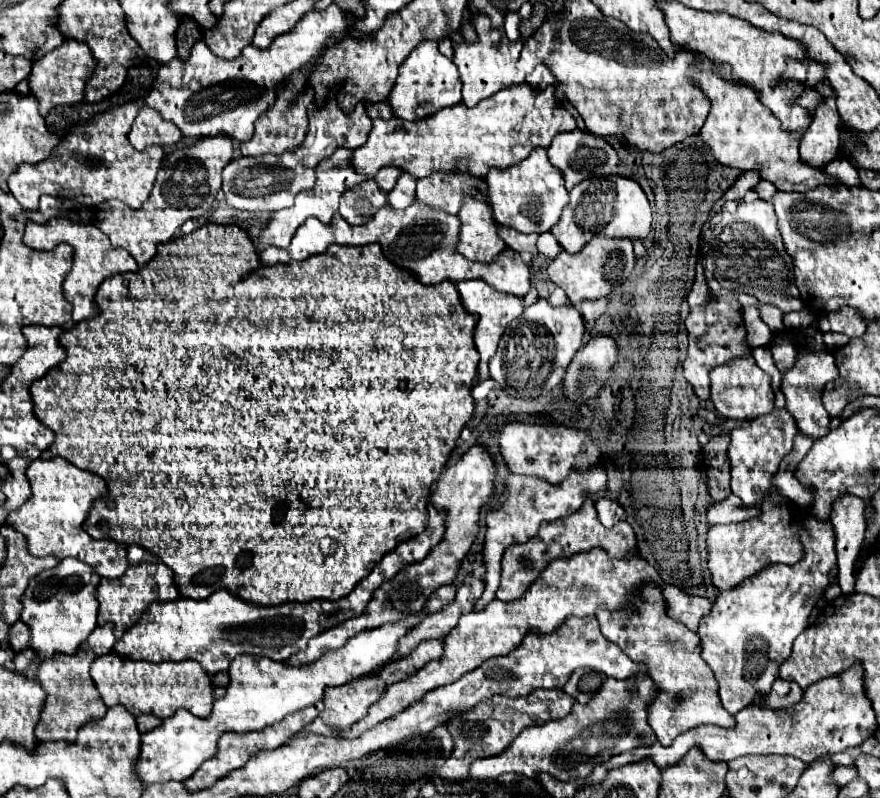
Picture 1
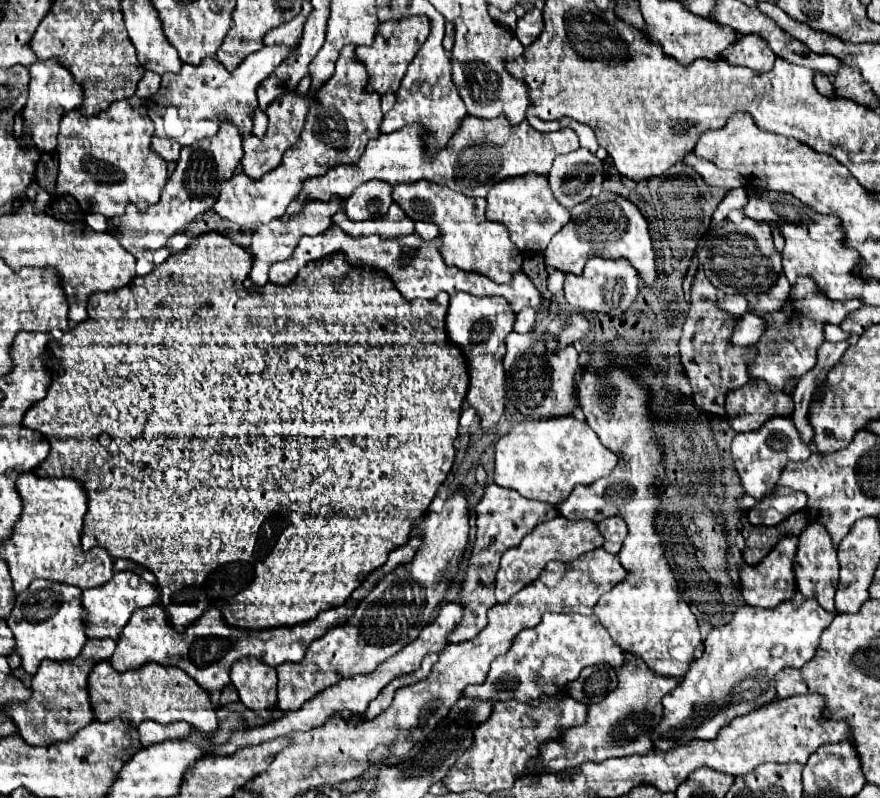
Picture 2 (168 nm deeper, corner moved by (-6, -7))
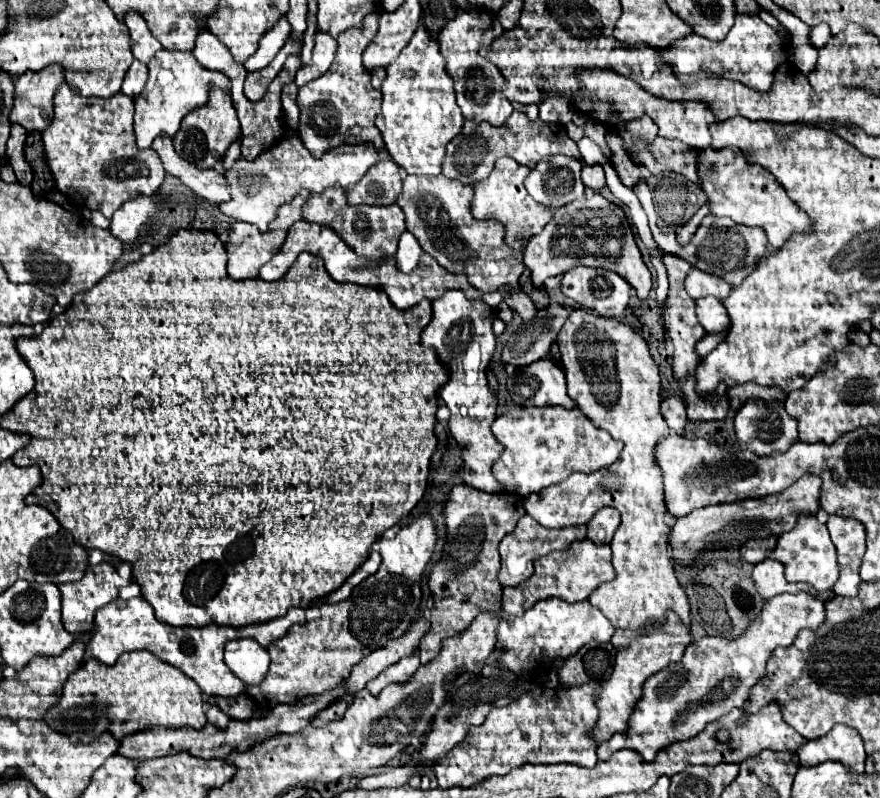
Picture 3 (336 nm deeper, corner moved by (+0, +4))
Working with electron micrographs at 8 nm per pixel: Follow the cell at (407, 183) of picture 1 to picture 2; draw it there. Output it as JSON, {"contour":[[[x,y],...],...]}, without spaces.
{"contour":[[[392,204],[392,208],[388,208],[388,212],[378,220],[352,222],[352,220],[348,220],[348,216],[344,216],[344,210],[340,210],[340,212],[336,212],[336,216],[332,216],[332,222],[336,226],[340,226],[344,232],[348,232],[350,236],[376,234],[386,240],[386,238],[408,236],[414,232],[414,222],[396,204]]]}

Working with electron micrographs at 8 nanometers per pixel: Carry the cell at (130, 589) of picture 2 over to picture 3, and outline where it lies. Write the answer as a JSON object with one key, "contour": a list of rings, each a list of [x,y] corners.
{"contour":[[[100,563],[94,567],[86,569],[86,575],[80,581],[74,583],[62,583],[60,591],[62,591],[62,623],[64,627],[72,633],[72,635],[80,635],[80,633],[88,633],[94,629],[94,613],[104,607],[106,603],[110,603],[112,599],[118,597],[120,587],[130,585],[132,581],[122,583],[116,567],[112,567],[110,563]]]}

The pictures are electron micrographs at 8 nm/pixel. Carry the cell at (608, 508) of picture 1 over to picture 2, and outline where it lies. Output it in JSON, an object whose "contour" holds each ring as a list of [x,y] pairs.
{"contour":[[[606,518],[602,522],[598,522],[598,530],[604,536],[604,550],[608,550],[610,554],[618,554],[624,538],[626,538],[626,524],[622,518]]]}

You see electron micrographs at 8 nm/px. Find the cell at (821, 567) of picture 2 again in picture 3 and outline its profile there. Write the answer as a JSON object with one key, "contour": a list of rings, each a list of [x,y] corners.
{"contour":[[[800,515],[796,527],[790,533],[780,535],[772,557],[786,565],[786,579],[790,583],[806,583],[822,593],[822,591],[830,591],[838,581],[840,569],[836,563],[834,543],[830,541],[826,525],[818,521],[816,515]]]}

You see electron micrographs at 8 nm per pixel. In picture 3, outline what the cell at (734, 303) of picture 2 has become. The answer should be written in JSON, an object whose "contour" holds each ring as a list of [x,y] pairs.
{"contour":[[[692,267],[692,271],[686,277],[686,293],[692,299],[712,295],[718,301],[724,301],[732,293],[732,285],[728,285],[722,277],[716,277],[716,275],[710,275]]]}

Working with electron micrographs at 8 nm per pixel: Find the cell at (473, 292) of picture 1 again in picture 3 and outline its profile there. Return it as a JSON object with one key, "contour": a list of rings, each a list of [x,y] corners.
{"contour":[[[452,289],[444,293],[440,299],[432,301],[432,321],[422,331],[420,341],[424,345],[436,347],[438,357],[446,361],[452,369],[450,381],[438,391],[444,405],[452,411],[450,417],[450,433],[464,447],[464,485],[498,493],[504,491],[504,485],[498,485],[492,475],[492,463],[502,453],[502,445],[498,445],[490,427],[496,419],[498,397],[490,391],[488,385],[488,369],[492,365],[492,355],[496,351],[496,337],[492,333],[492,321],[496,317],[496,309],[486,305],[484,301],[470,301],[460,289]]]}

